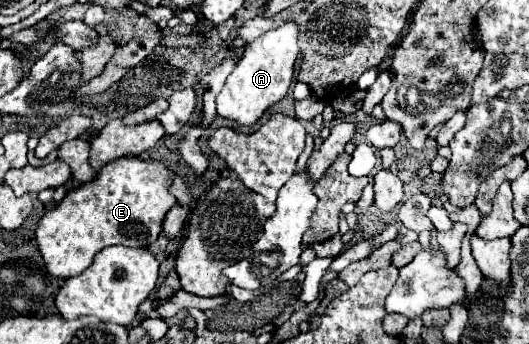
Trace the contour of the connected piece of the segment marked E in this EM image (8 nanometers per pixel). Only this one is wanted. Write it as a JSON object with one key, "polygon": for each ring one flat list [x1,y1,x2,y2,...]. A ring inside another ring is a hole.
{"polygon":[[122,157,106,163,96,179,68,191,66,197,40,219,36,229,38,249,48,273,70,279,80,275,92,263,94,253,108,245,152,245,162,233,166,213,176,205,176,197,168,191,170,183,171,172,163,162]]}

